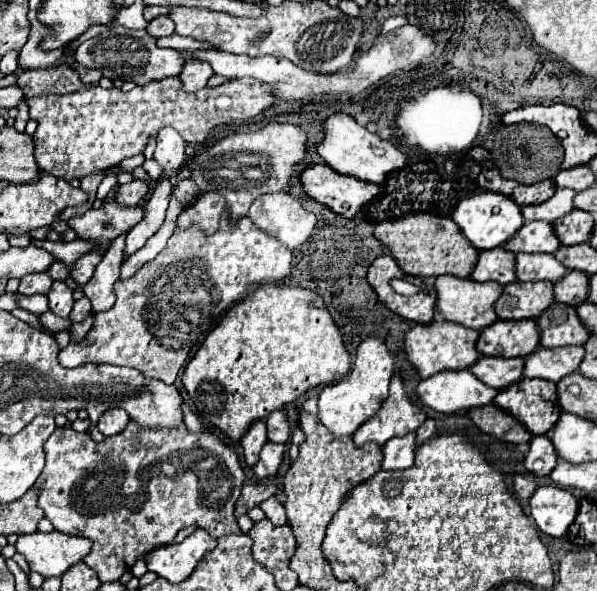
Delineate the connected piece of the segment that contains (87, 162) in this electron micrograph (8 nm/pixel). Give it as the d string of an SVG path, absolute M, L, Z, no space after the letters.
M174 76L164 78L164 80L154 80L152 84L146 84L146 86L136 86L134 94L122 92L118 88L104 90L100 86L92 86L88 90L80 90L70 96L68 94L42 94L42 96L34 96L34 98L26 98L30 118L38 122L38 130L32 136L34 150L36 150L34 152L36 164L42 172L64 178L68 182L72 178L82 178L92 172L104 172L104 170L116 168L124 158L140 154L146 148L148 138L156 136L158 130L164 126L172 126L174 130L178 130L182 134L182 138L188 144L198 146L208 138L208 134L214 128L234 124L234 122L248 122L254 116L258 116L260 112L268 110L274 102L276 102L274 90L254 78L228 80L220 86L214 86L214 88L206 86L198 92L186 94L186 90L182 88L182 82Z

